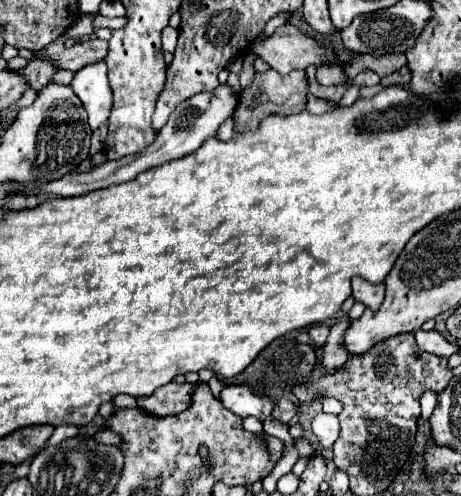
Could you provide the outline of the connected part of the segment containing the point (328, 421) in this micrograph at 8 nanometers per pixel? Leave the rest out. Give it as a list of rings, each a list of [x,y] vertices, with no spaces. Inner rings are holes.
[[[318,413],[312,421],[312,431],[318,437],[318,443],[322,447],[332,447],[334,441],[340,435],[340,425],[338,425],[338,417],[330,415],[330,413]]]

